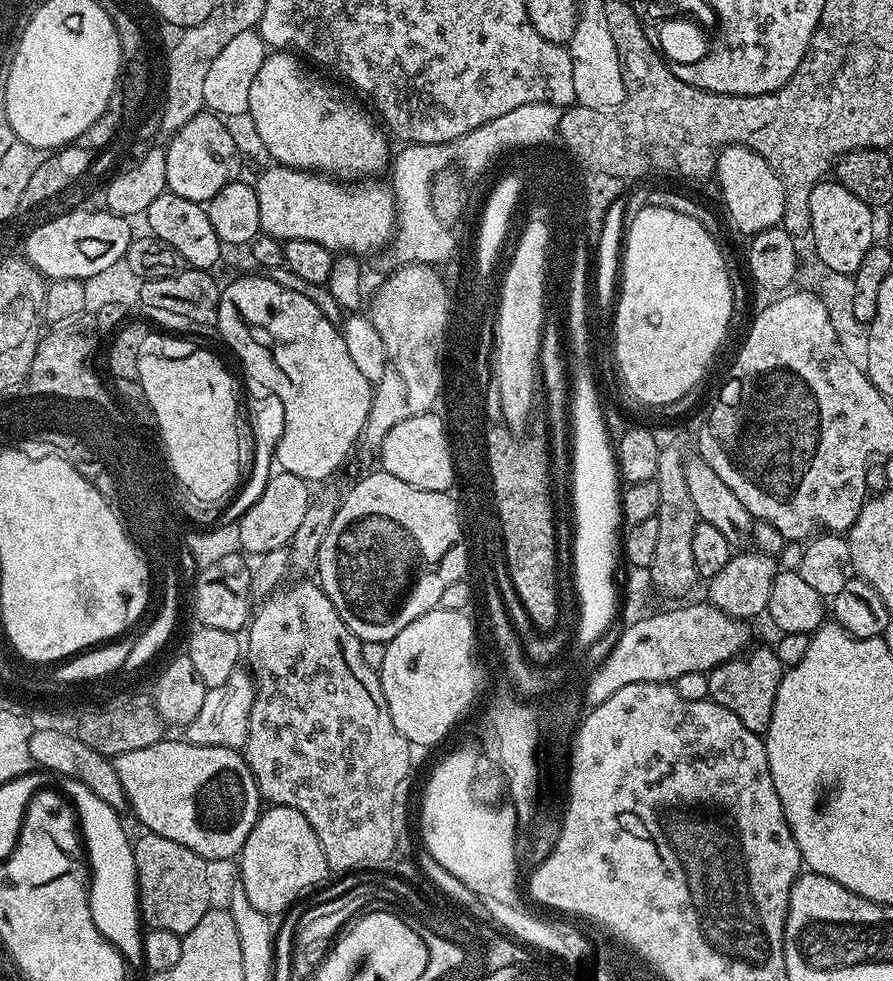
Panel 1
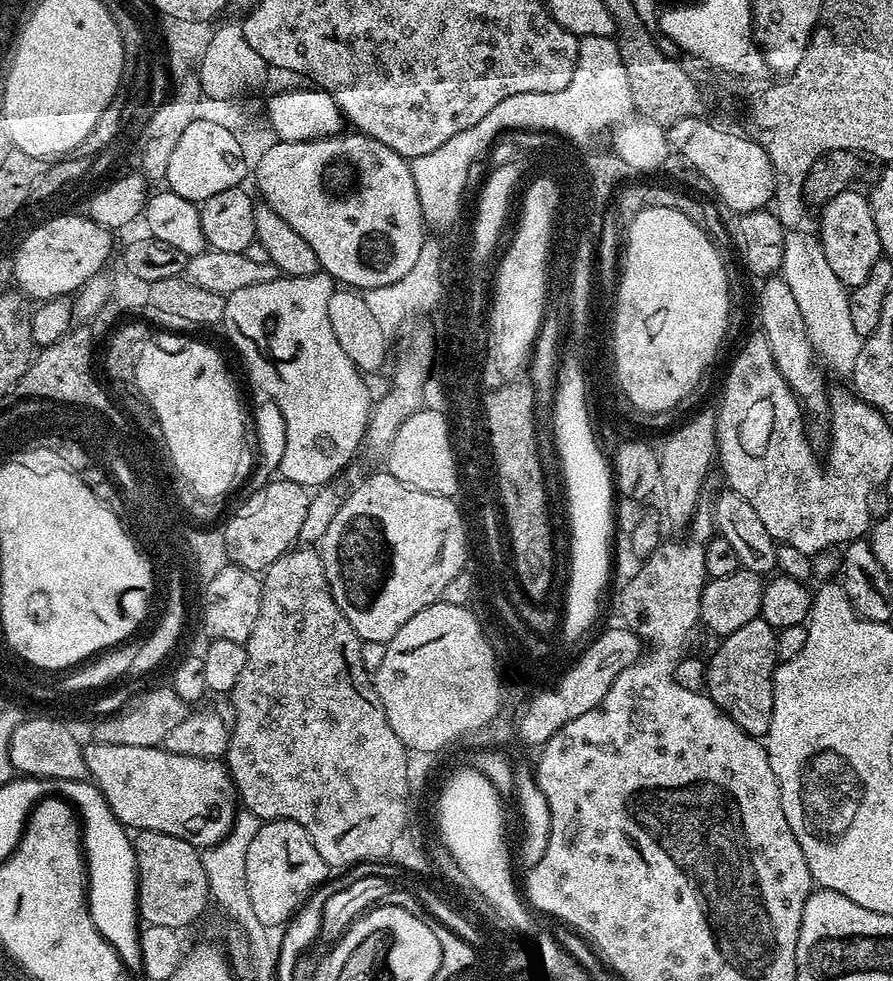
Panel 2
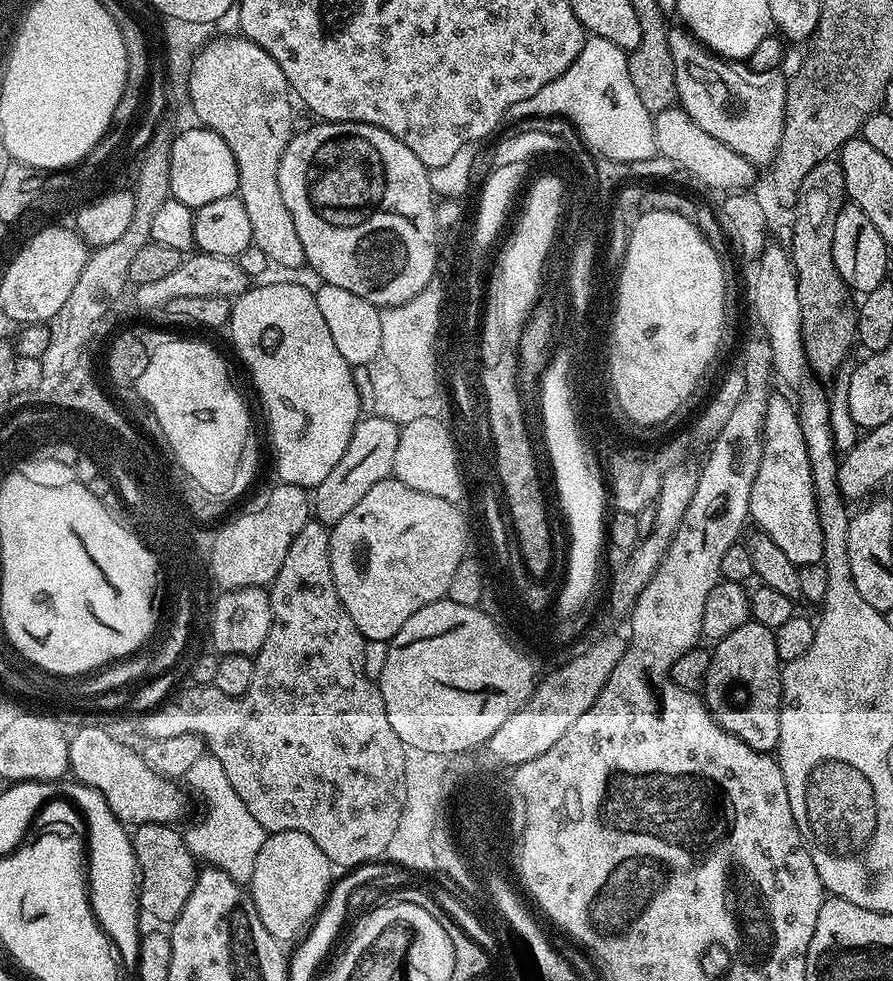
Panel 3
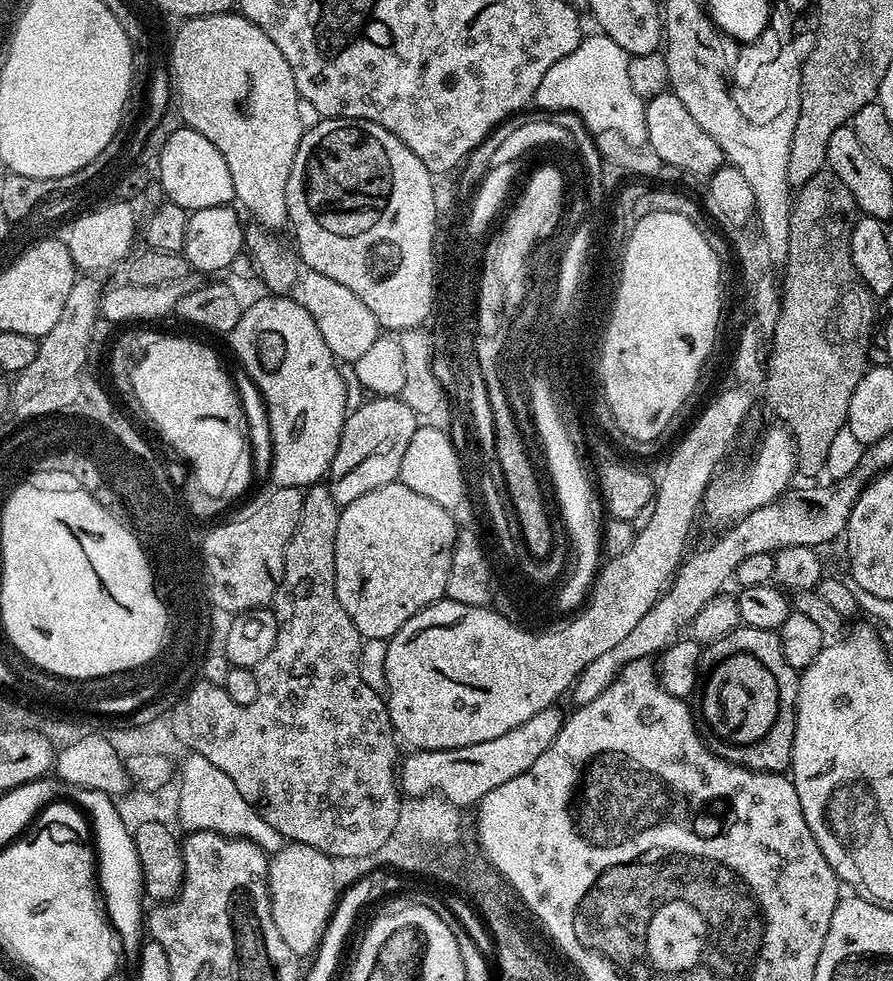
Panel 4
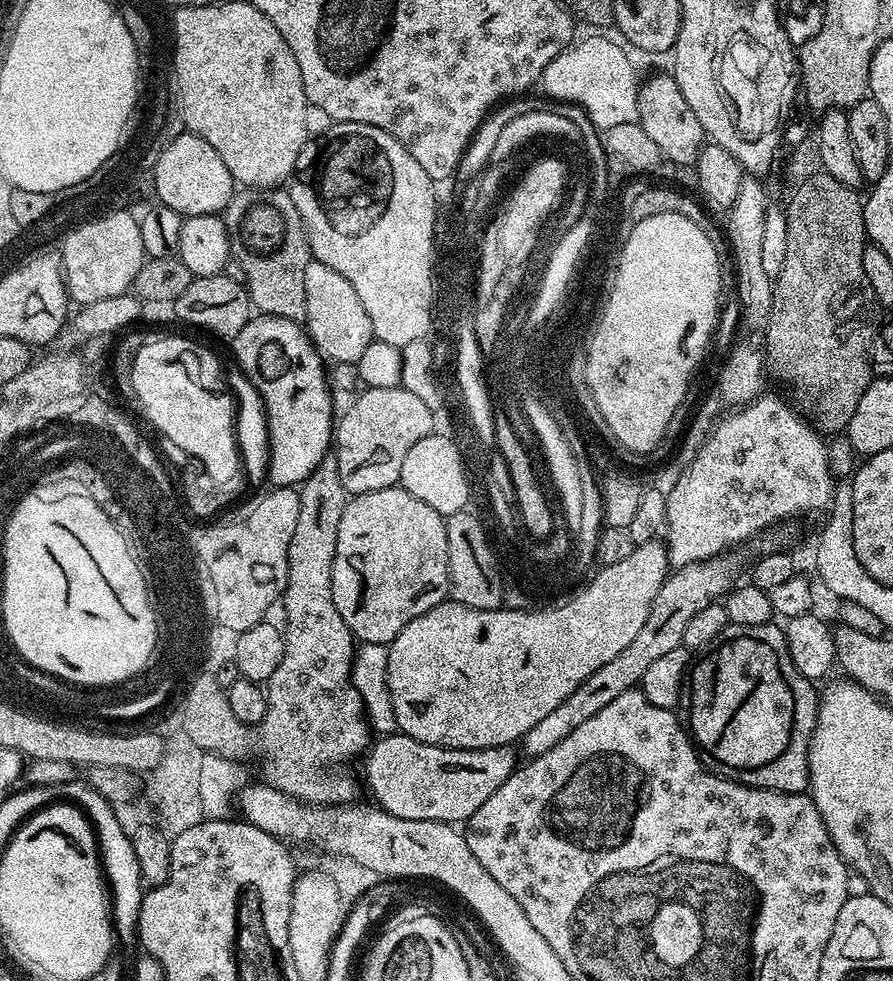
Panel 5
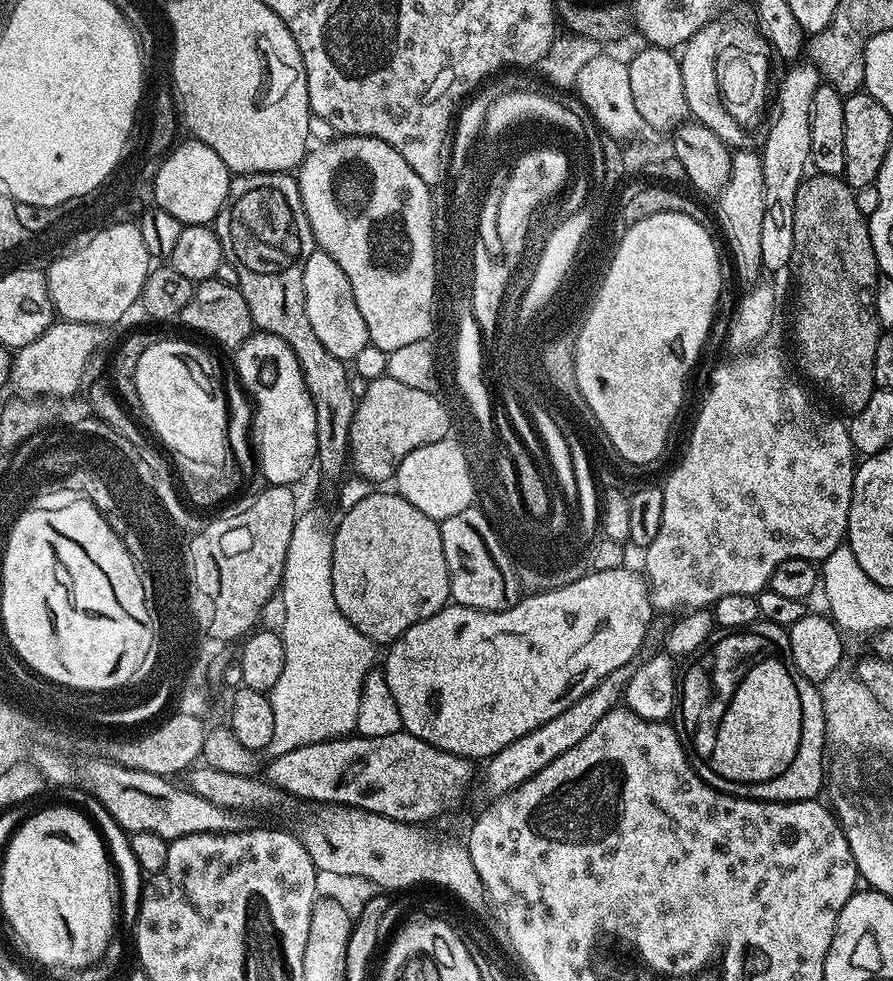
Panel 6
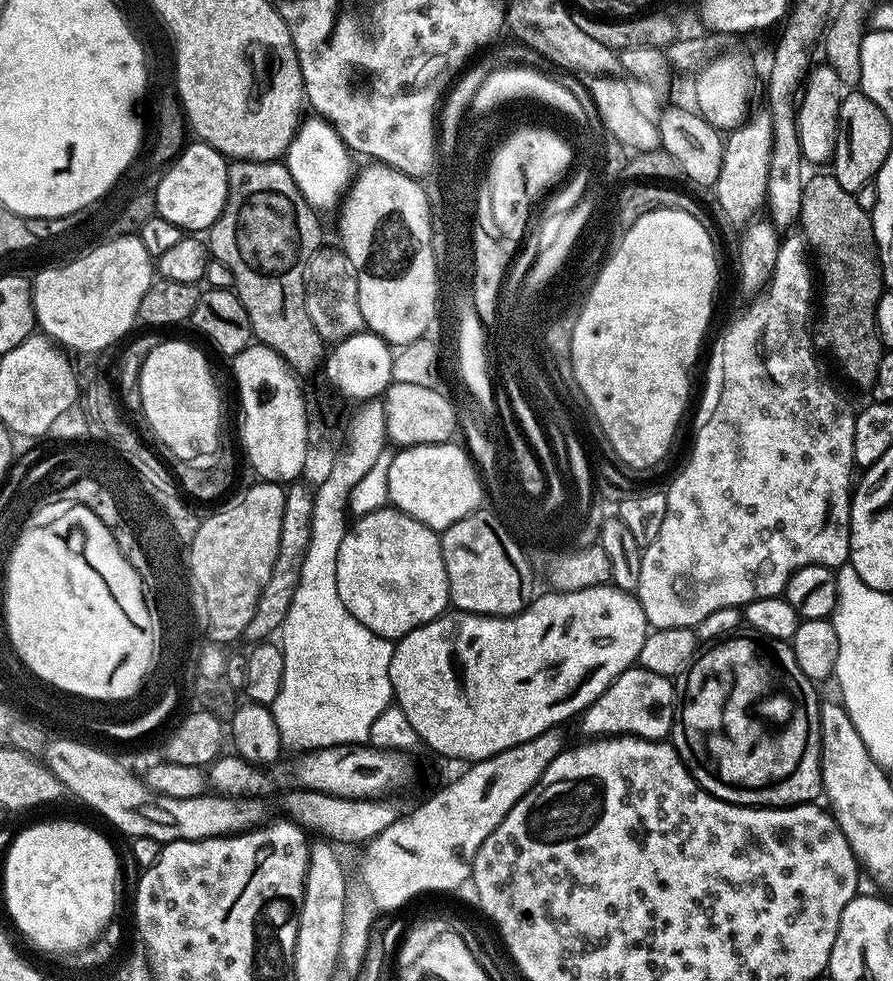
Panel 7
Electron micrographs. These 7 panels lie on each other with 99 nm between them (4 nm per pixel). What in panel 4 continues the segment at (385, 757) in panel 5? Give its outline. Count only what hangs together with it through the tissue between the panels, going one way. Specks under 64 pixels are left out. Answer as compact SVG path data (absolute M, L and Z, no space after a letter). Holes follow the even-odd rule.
M553 706L542 710L538 714L534 714L534 718L530 718L530 722L526 722L522 726L514 726L514 730L506 730L506 734L502 734L498 738L490 738L490 742L478 742L474 746L462 746L437 752L409 751L407 753L409 756L405 760L403 757L398 768L398 784L403 795L409 798L427 796L432 793L461 810L467 809L467 804L479 805L483 796L490 794L490 790L498 790L498 786L502 786L502 782L510 782L510 778L518 778L518 774L530 770L530 766L534 766L534 761L546 751L546 746L550 746L550 742L554 742L562 723L562 715L560 716L558 709L559 707Z

